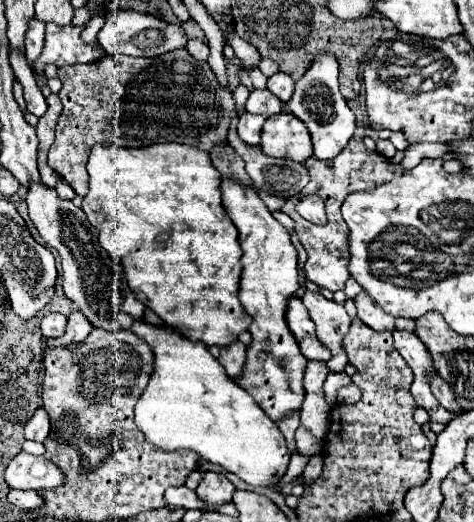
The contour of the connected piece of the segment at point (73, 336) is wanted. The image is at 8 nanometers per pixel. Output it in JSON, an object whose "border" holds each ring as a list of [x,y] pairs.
{"border":[[[73,312],[69,316],[69,322],[67,322],[67,330],[61,338],[51,338],[47,340],[47,346],[49,348],[59,348],[59,346],[71,346],[71,344],[79,344],[83,342],[89,332],[93,330],[91,322],[81,314],[81,312]]]}

